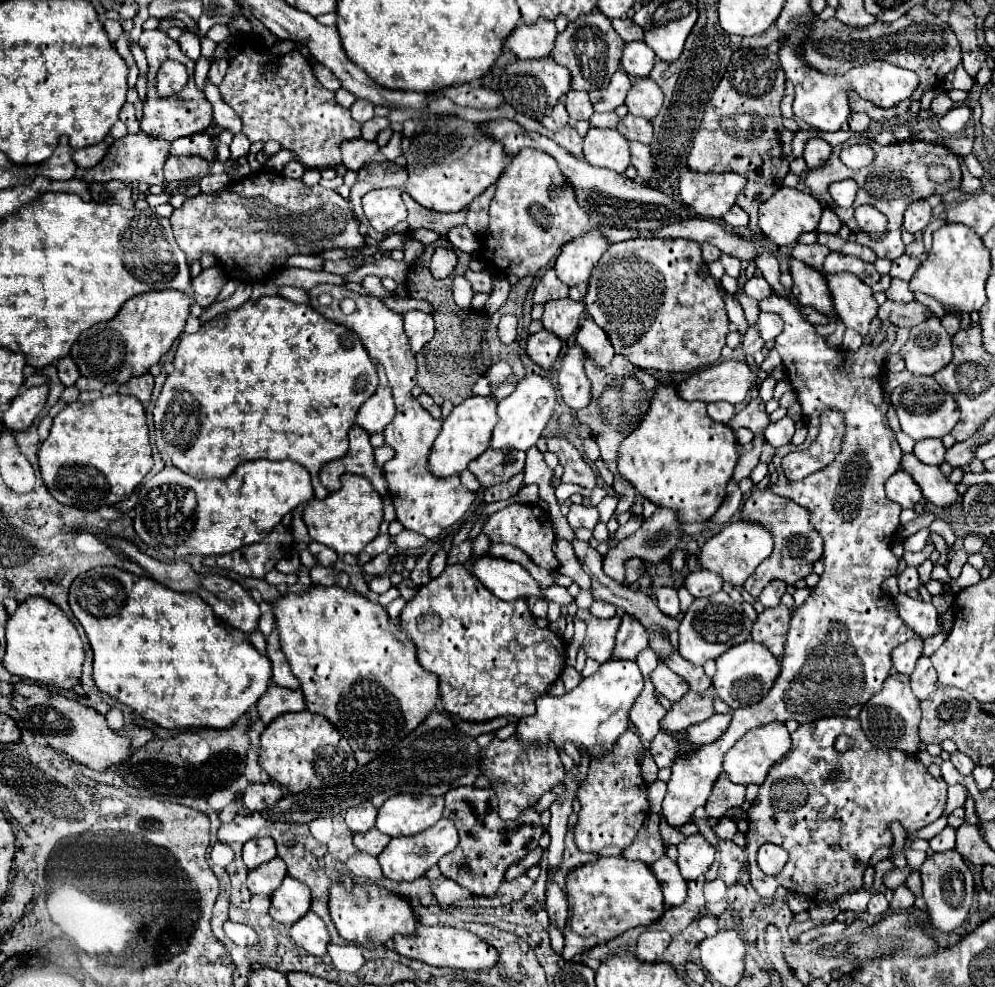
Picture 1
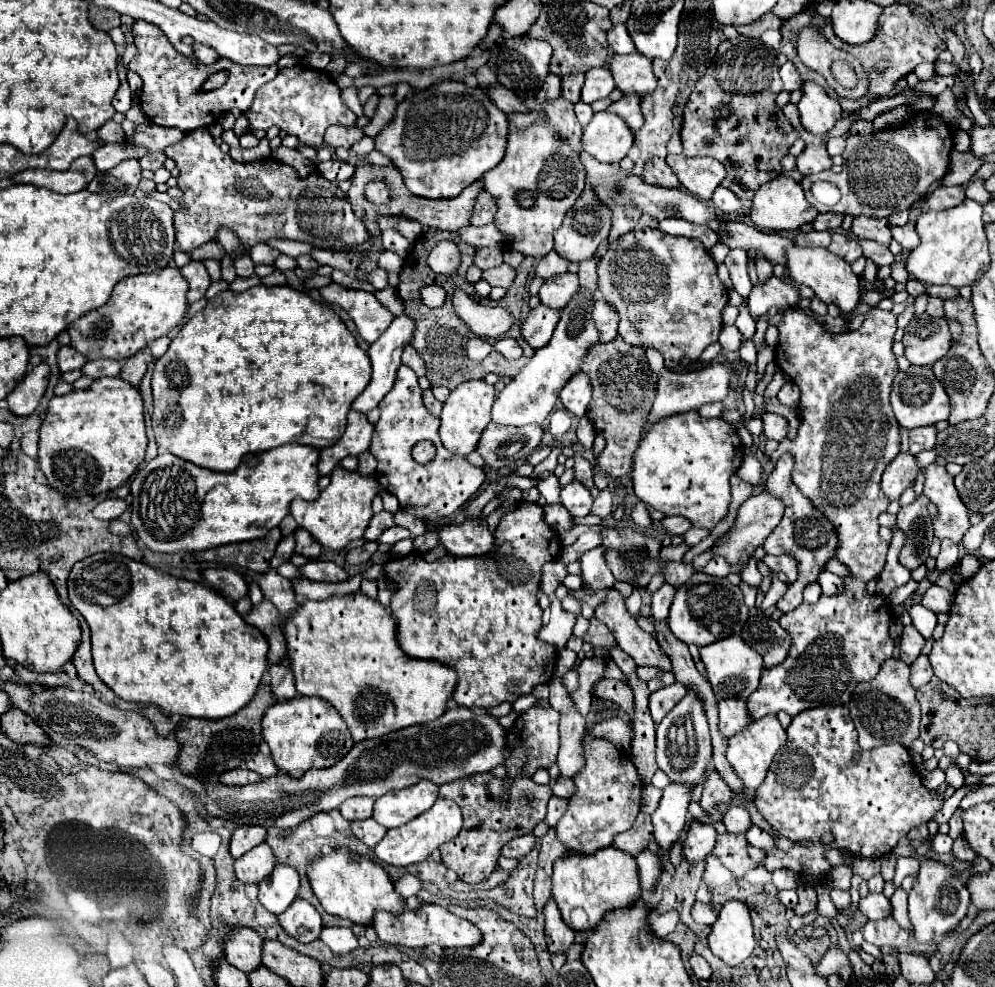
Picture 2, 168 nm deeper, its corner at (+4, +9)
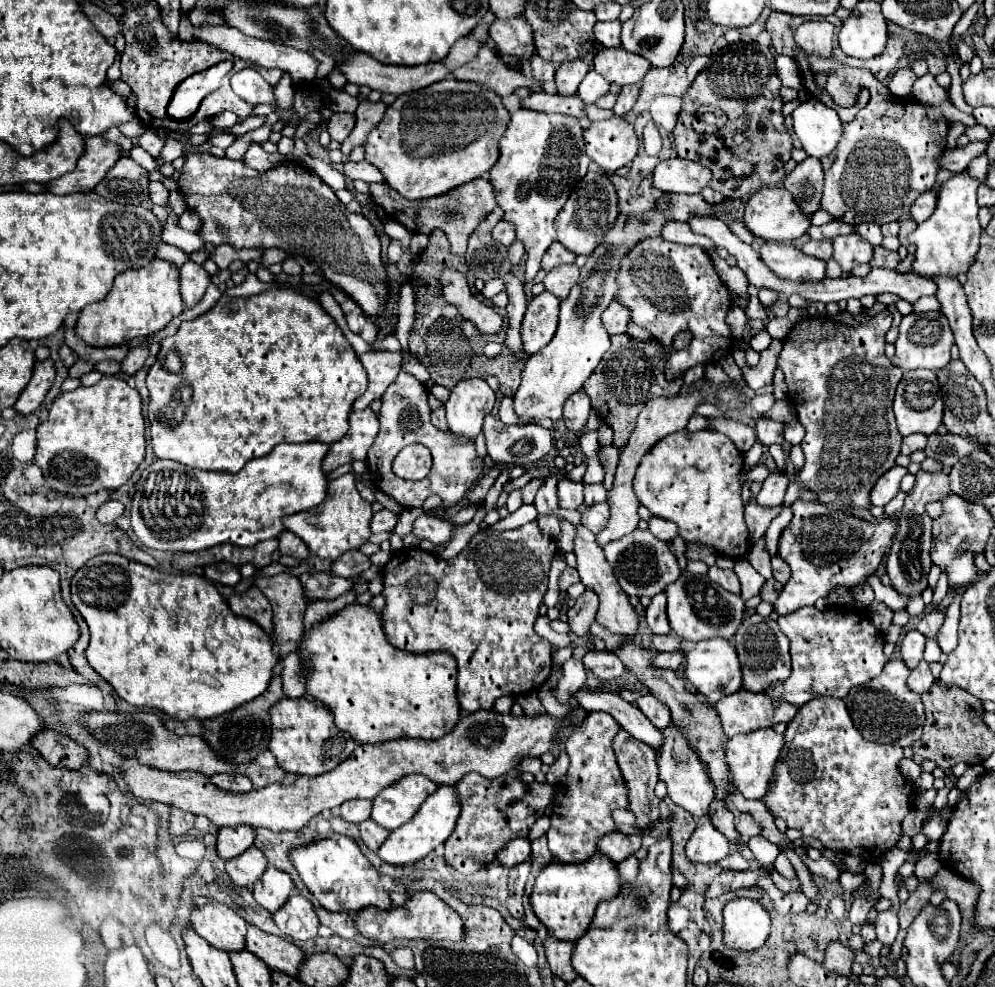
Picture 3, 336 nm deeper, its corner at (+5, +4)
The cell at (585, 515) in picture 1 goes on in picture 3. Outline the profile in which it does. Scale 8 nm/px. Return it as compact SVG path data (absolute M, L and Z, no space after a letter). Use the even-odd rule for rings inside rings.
M560 479L558 483L558 499L560 499L560 507L564 509L578 509L584 503L584 483L576 483L576 481L568 481L568 479Z

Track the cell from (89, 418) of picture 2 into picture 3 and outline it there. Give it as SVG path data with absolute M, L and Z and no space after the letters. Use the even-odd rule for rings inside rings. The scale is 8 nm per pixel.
M104 375L92 387L78 387L76 391L62 393L50 407L46 423L38 425L38 449L36 465L42 469L50 489L62 495L88 497L100 489L114 491L122 487L144 459L144 417L142 399L136 389L132 389L118 375Z

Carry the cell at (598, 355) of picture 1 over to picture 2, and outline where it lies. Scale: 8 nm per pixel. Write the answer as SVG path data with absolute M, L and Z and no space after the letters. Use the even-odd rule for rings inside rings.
M603 298L595 302L593 308L593 320L597 322L597 328L601 330L601 342L611 342L617 336L617 324L619 324L619 314L617 310Z

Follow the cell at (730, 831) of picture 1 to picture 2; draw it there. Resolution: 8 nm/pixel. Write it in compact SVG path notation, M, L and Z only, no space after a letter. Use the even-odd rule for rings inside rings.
M729 806L729 810L725 812L725 818L723 818L723 824L733 834L743 834L753 826L749 812L743 806Z

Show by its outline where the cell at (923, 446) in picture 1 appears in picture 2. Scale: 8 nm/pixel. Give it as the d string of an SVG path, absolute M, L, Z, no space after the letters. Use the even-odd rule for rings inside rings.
M923 426L923 428L909 430L909 452L915 456L923 450L931 450L935 446L935 438L937 438L935 426Z

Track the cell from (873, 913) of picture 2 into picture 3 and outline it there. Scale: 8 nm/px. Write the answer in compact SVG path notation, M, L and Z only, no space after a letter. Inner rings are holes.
M890 907L888 911L880 911L876 921L874 921L874 927L876 927L876 935L878 939L884 943L884 945L892 945L896 935L898 935L898 907Z

